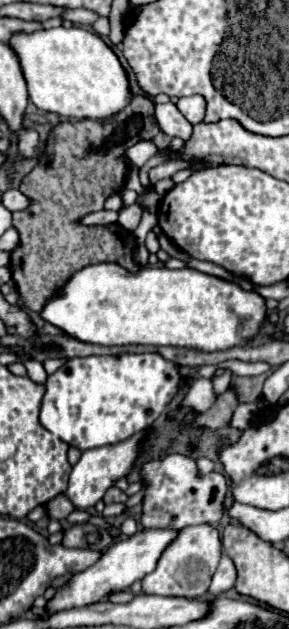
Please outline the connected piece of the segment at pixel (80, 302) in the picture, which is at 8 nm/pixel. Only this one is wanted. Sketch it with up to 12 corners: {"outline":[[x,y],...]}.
{"outline":[[192,268],[76,272],[40,312],[100,346],[218,352],[266,300]]}

